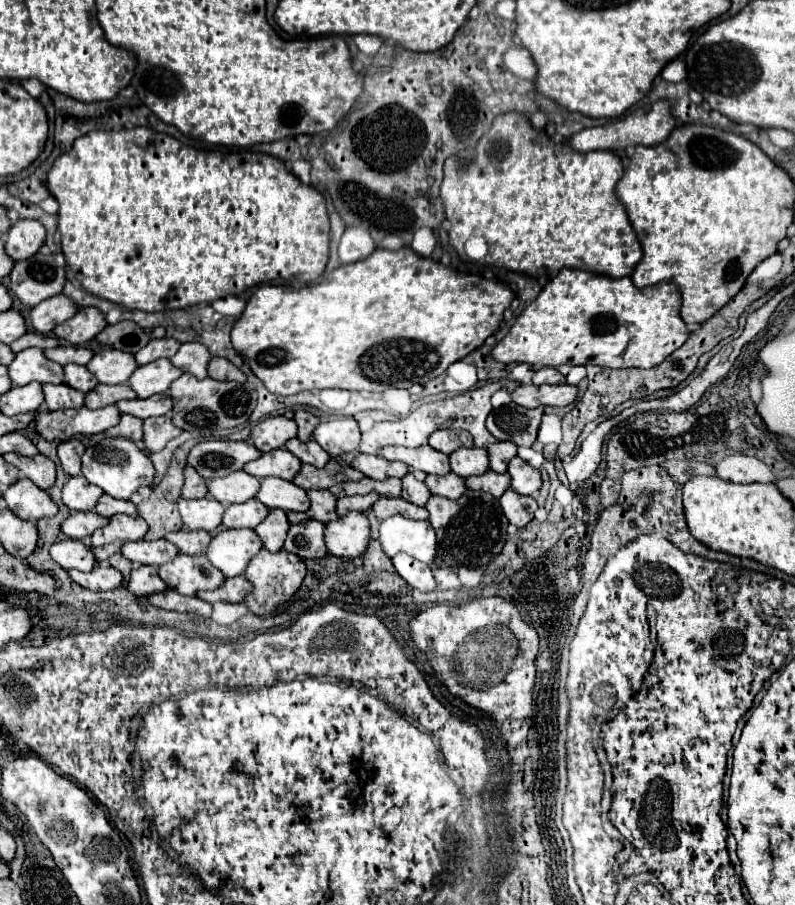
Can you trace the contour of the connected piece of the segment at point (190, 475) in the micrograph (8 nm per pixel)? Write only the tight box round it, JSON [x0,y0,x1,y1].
[183,466,207,500]

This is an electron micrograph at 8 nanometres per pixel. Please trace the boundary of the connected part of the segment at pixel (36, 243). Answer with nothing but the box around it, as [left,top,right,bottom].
[5,220,45,260]

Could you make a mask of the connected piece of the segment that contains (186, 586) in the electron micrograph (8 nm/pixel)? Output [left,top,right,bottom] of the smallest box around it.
[159,554,225,596]

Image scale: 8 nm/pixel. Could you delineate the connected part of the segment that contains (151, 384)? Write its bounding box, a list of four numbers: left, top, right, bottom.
[127,358,183,398]

